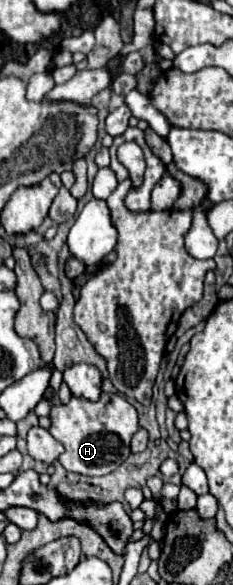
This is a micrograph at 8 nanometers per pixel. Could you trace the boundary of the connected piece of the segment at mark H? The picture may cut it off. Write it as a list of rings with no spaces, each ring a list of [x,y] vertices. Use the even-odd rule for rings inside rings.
[[[103,393],[99,401],[71,397],[67,405],[51,407],[51,435],[65,447],[59,463],[81,475],[107,475],[115,471],[129,457],[129,441],[139,429],[135,407],[121,395]]]

